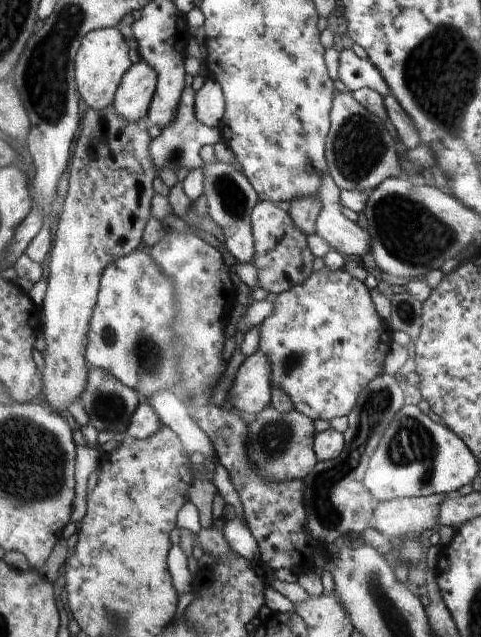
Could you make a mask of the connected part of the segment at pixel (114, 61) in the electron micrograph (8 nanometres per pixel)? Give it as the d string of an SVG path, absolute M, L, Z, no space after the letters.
M117 28L91 30L82 39L74 61L74 72L79 97L89 108L100 110L112 105L123 75L132 66L128 51L127 41Z

